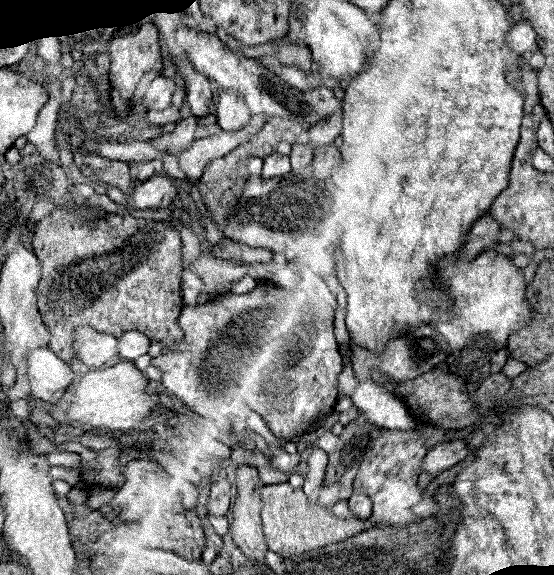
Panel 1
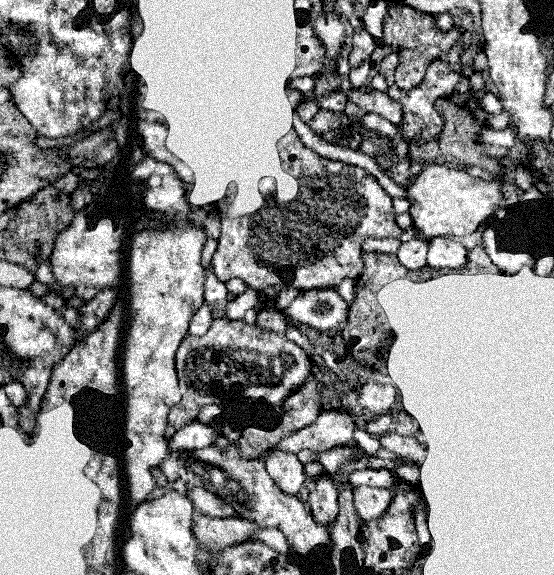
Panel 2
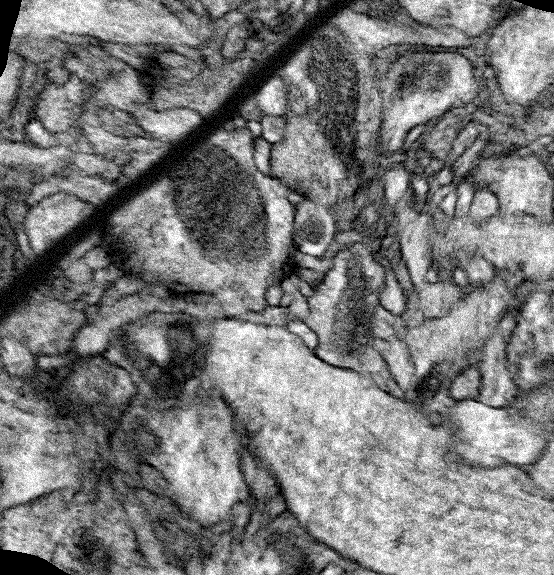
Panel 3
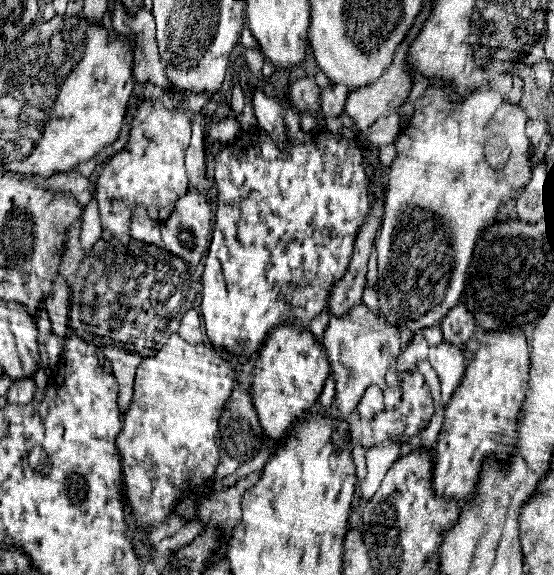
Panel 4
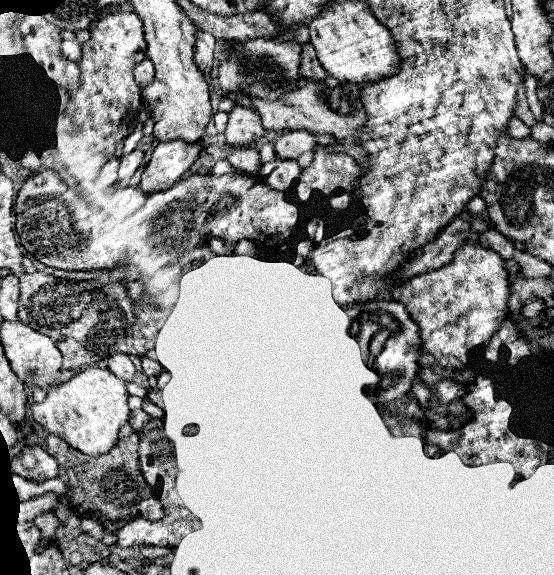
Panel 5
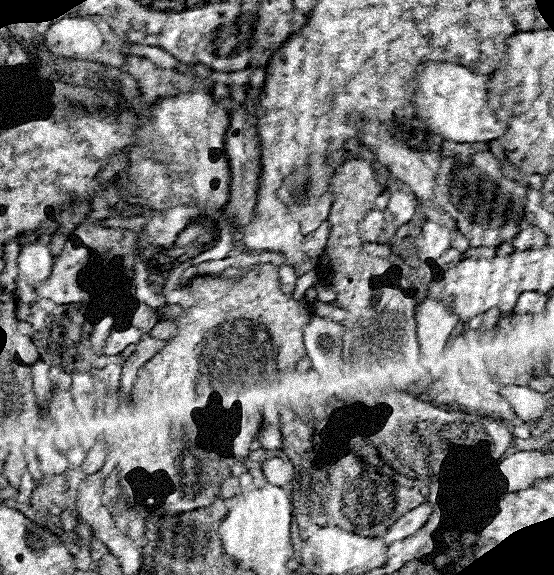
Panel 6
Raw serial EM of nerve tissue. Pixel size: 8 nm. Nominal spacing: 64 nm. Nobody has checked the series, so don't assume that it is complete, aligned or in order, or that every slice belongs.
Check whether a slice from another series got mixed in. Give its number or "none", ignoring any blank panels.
4

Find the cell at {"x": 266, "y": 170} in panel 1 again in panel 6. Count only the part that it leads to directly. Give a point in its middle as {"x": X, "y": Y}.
{"x": 372, "y": 228}

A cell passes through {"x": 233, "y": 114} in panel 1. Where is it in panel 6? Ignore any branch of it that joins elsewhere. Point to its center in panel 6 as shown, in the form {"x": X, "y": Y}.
{"x": 434, "y": 240}

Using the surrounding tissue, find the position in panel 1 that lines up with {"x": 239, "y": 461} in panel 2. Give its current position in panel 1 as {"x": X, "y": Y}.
{"x": 273, "y": 120}

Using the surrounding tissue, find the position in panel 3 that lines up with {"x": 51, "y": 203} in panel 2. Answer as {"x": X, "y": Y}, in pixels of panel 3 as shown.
{"x": 145, "y": 508}

